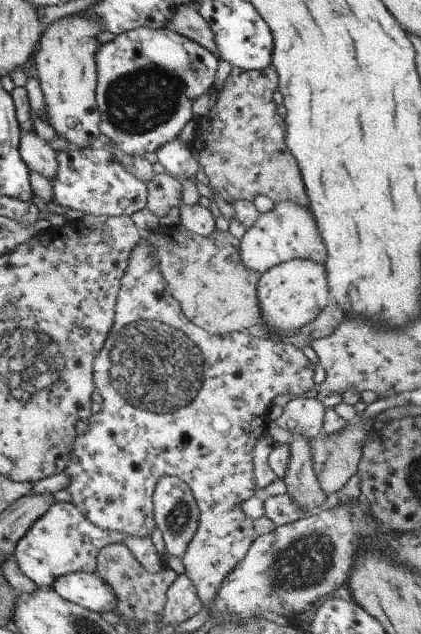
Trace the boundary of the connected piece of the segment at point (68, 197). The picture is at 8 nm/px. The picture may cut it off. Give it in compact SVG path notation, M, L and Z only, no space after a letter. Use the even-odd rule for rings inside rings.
M95 145L82 149L74 148L58 152L56 161L57 172L50 181L54 193L52 202L85 214L101 216L129 216L145 207L147 185L124 171L113 158L112 150Z

